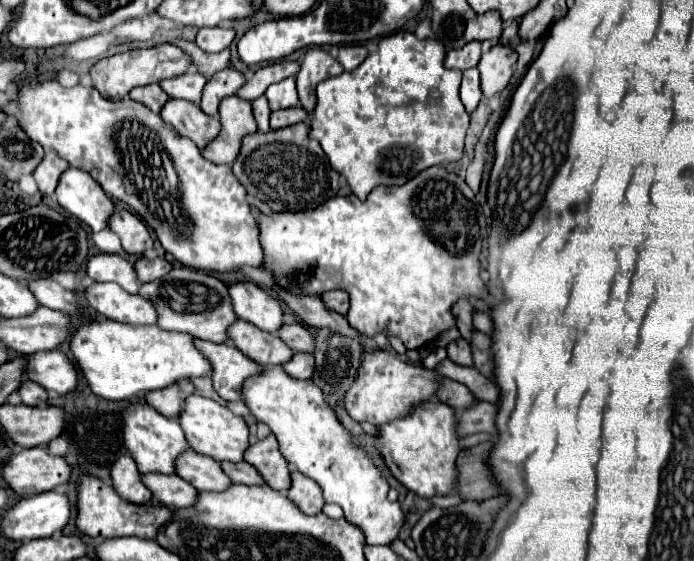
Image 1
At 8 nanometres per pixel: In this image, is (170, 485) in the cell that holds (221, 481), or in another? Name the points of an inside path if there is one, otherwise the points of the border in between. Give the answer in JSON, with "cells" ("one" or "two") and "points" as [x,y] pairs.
{"cells":"two","points":[[176,475],[179,475],[181,478],[183,478],[183,480],[186,480],[189,484],[191,484],[191,486],[194,486],[199,492]]}

